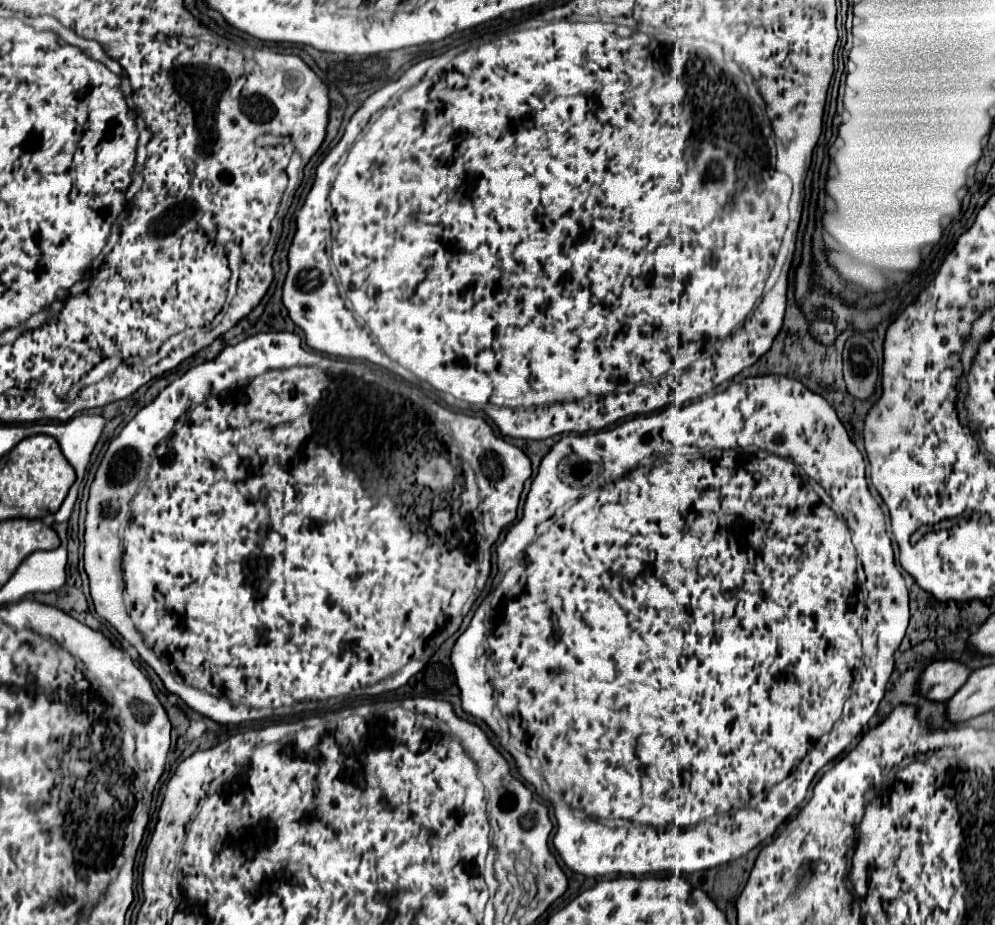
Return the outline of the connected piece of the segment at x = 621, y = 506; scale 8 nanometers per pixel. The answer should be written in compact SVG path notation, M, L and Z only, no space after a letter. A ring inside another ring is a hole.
M778 374L750 376L738 384L730 384L720 394L702 398L688 406L670 404L666 410L662 410L658 414L636 416L632 420L618 424L616 428L610 428L610 430L600 430L596 434L562 436L552 446L552 450L542 458L542 462L538 466L538 474L532 478L532 486L530 486L526 502L524 502L522 518L508 530L504 542L496 548L496 554L498 573L492 582L492 589L495 589L499 583L500 586L492 592L492 608L488 602L481 603L474 613L470 626L460 634L460 638L456 640L456 644L452 646L452 652L450 652L450 664L452 664L454 676L456 676L456 684L462 690L462 694L460 694L462 710L487 723L494 734L495 728L498 729L496 736L501 746L512 754L519 774L527 783L535 787L539 796L541 796L541 792L556 794L555 801L547 801L555 811L558 825L556 834L554 834L554 846L556 846L560 858L564 860L564 864L570 870L584 874L584 876L618 876L618 874L646 876L652 872L692 874L698 870L708 870L708 868L726 864L730 860L736 860L736 858L748 854L758 844L762 844L766 838L770 838L778 830L778 826L782 822L786 822L786 818L794 810L798 810L800 804L806 800L810 782L816 776L816 772L822 766L826 766L828 762L832 762L838 754L842 754L848 748L848 744L870 722L870 718L876 714L876 708L884 696L888 678L894 670L894 654L900 648L900 642L906 634L908 618L910 618L908 590L906 590L902 574L898 572L898 568L894 564L894 554L892 554L890 538L886 532L885 516L882 514L878 502L872 498L872 494L868 490L866 476L864 476L864 458L862 458L860 450L850 440L850 436L848 436L846 428L842 426L842 422L838 420L834 408L820 394L808 390L798 380L778 376ZM814 484L820 484L822 490L832 498L834 508L824 504L822 496L814 490ZM496 706L502 714L502 719L494 715Z

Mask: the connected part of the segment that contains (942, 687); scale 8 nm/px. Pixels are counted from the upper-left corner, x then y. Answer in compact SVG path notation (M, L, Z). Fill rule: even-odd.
M952 658L936 660L922 672L920 692L930 700L948 700L966 684L970 672L964 662Z

